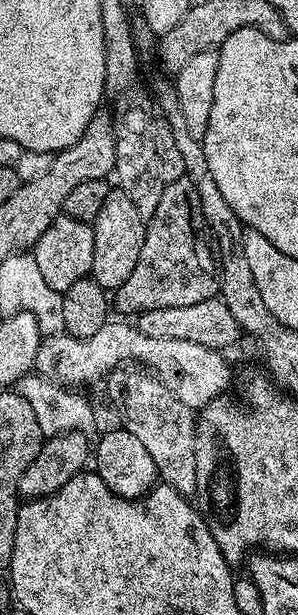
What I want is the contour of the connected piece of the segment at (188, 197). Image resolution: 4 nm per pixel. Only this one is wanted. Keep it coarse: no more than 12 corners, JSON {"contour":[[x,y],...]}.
{"contour":[[165,183],[138,265],[114,307],[143,311],[217,298],[192,228],[194,185]]}

